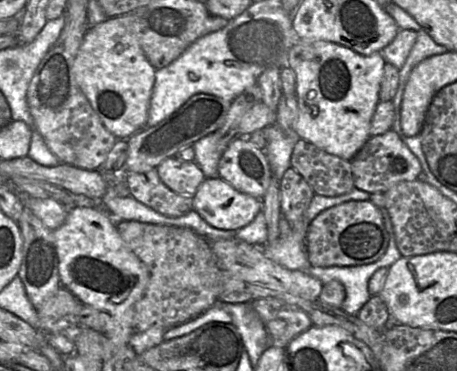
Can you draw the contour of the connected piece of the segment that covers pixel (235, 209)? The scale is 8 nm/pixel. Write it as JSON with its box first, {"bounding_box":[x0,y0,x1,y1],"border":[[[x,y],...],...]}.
{"bounding_box":[193,178,262,230],"border":[[[206,178],[193,198],[193,209],[211,226],[239,230],[262,209],[262,202],[236,190],[221,178]]]}

